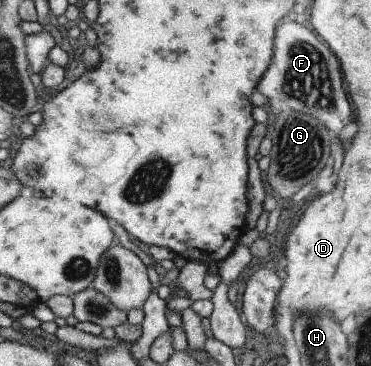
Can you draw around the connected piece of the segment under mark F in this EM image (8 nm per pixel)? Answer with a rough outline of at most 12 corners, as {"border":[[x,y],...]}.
{"border":[[277,25],[257,83],[265,103],[337,137],[351,119],[335,55],[309,27]]}

